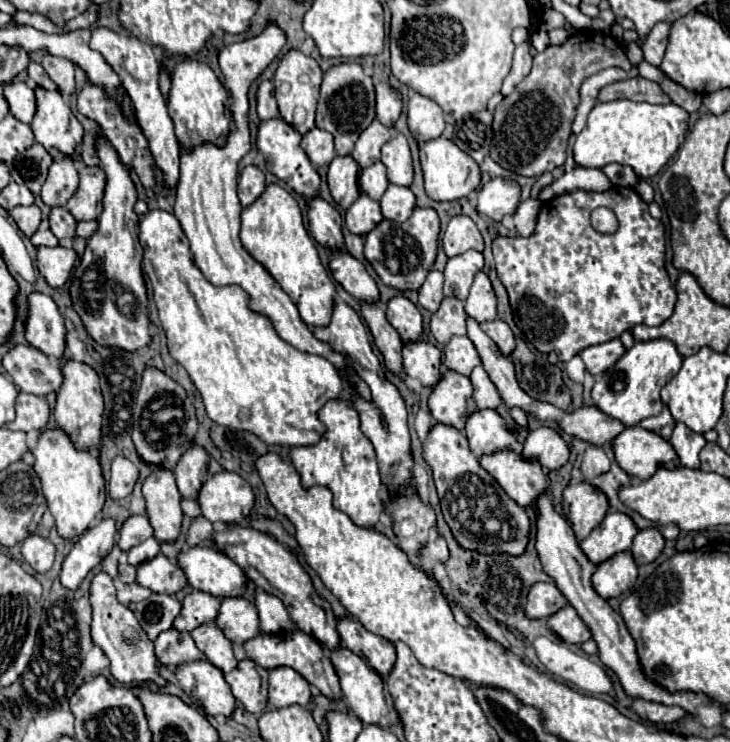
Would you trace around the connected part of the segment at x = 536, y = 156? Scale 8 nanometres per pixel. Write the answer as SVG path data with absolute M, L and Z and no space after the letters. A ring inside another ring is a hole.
M587 29L579 31L559 47L551 45L543 53L537 53L531 73L495 109L491 159L525 177L539 177L545 171L553 171L555 167L563 165L571 123L579 105L581 83L589 75L615 65L629 71L631 63L621 51L619 41L611 35Z

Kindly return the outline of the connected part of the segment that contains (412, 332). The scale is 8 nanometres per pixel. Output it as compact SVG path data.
M393 297L387 303L387 321L395 327L403 341L417 341L423 333L419 309L407 297Z

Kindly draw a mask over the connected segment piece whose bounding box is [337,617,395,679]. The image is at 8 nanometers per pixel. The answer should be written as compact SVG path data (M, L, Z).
M353 617L337 619L337 631L341 637L341 645L361 655L383 679L389 675L389 669L393 669L395 661L395 645L389 639L369 633Z

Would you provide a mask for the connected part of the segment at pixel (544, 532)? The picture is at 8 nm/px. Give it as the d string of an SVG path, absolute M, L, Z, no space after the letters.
M541 493L533 509L537 511L537 533L535 533L535 549L541 559L543 571L555 581L559 591L567 597L567 601L573 605L573 609L579 613L579 617L585 621L585 625L591 631L591 637L595 639L599 647L599 659L605 667L609 667L621 681L623 689L631 697L641 697L645 701L661 701L663 705L679 705L687 713L695 713L699 705L709 703L709 699L701 693L689 693L689 691L675 691L669 693L667 689L661 689L659 685L653 685L651 681L645 681L645 675L641 673L641 665L637 665L637 649L633 649L633 637L629 637L629 631L625 629L625 623L621 621L621 615L609 607L609 603L599 597L591 585L591 575L595 565L583 555L579 549L577 539L573 537L573 529L569 529L569 523L553 509L551 495Z

